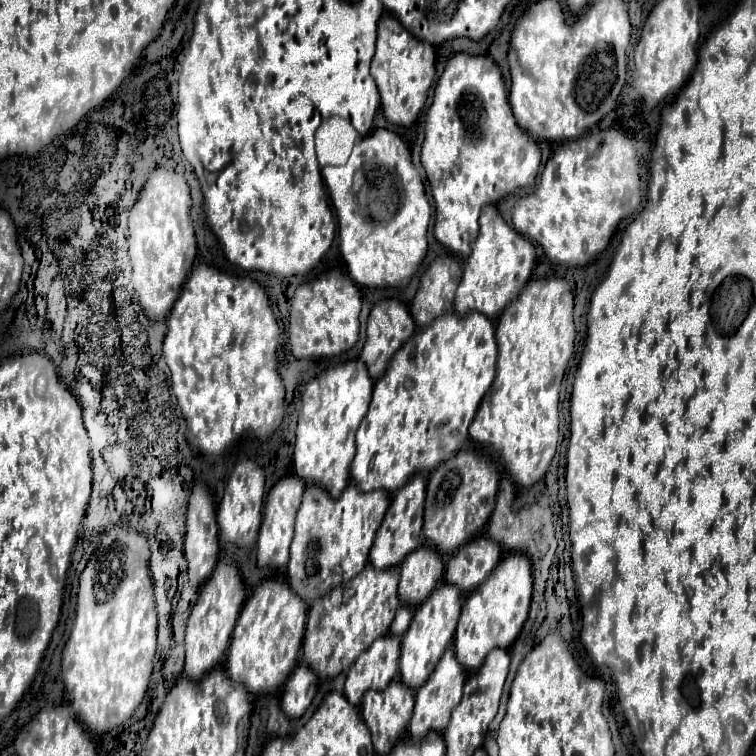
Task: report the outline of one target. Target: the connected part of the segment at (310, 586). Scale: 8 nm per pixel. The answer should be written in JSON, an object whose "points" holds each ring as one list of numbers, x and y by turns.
{"points":[[352,481,344,487,340,497,330,497,330,493,308,483,300,509,296,513,294,537,290,545,288,561,288,583,306,601,312,603,330,589,346,585,348,579,356,577,368,561,368,553,374,535,388,511,388,493,360,493]]}

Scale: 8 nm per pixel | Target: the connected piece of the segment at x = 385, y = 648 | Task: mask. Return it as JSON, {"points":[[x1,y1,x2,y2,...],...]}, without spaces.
{"points":[[386,633,386,637,376,639,368,653,362,653,352,669,346,673,344,697,352,705,360,705,360,699,366,689,384,689,390,679,398,673,400,657,400,635]]}

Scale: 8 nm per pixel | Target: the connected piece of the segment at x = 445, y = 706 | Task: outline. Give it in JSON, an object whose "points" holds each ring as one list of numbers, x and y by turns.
{"points":[[448,647,442,655,442,659,438,661,434,673,428,677,428,681,416,691,416,705,414,705,414,713,410,719,410,727,408,733,412,737,424,737,428,731,444,731,444,727,450,721,450,715,454,711,454,707,460,703,462,699,462,687,466,683,466,673,464,669,460,669,456,655,452,653,452,647]]}

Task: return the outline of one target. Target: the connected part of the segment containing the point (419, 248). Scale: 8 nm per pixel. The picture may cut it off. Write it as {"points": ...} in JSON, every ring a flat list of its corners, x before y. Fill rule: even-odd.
{"points":[[376,129,364,141,358,141,346,167,322,171,326,187,332,199,332,205,338,215,338,235,340,235,340,253,346,261,348,275,362,287,398,287,406,285,422,263,428,241,428,223,430,223,430,205,426,199,424,183,412,163,410,149,400,135]]}

